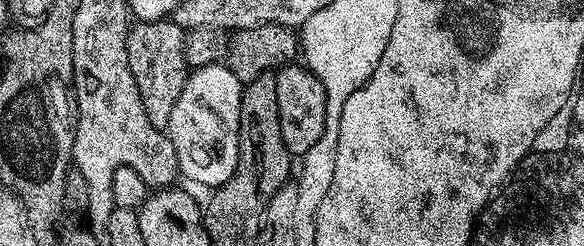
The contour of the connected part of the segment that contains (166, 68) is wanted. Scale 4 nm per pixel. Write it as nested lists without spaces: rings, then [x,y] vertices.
[[[162,19],[134,24],[127,39],[131,75],[135,75],[145,113],[153,126],[162,131],[168,130],[171,111],[175,111],[175,103],[191,72],[189,64],[185,61],[185,35],[186,30],[176,21]]]

